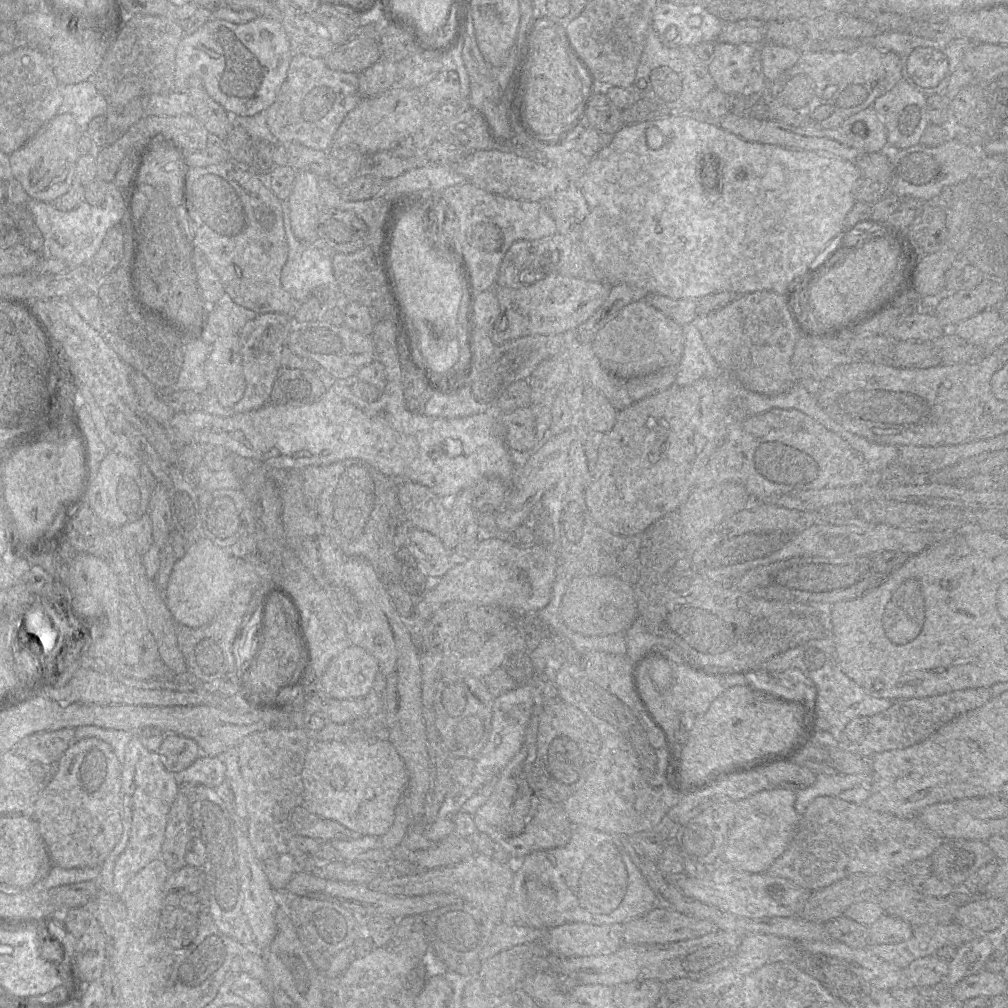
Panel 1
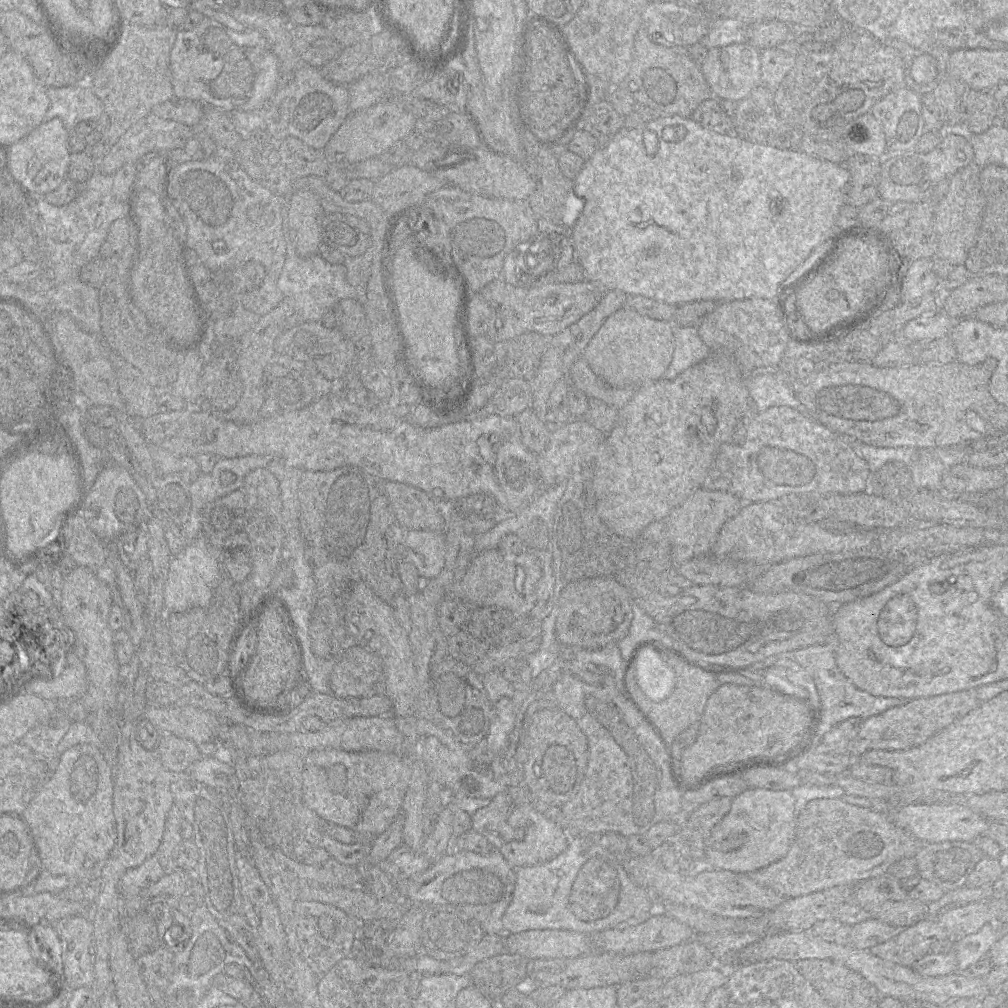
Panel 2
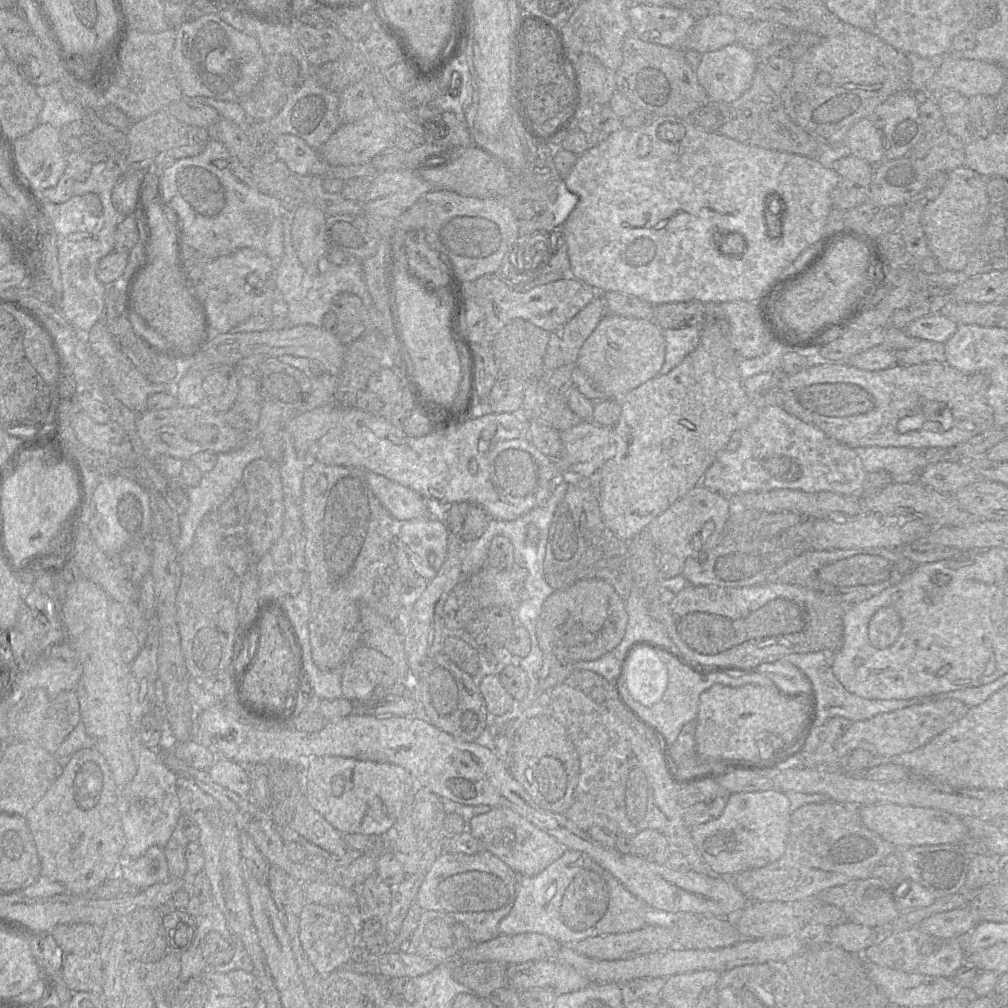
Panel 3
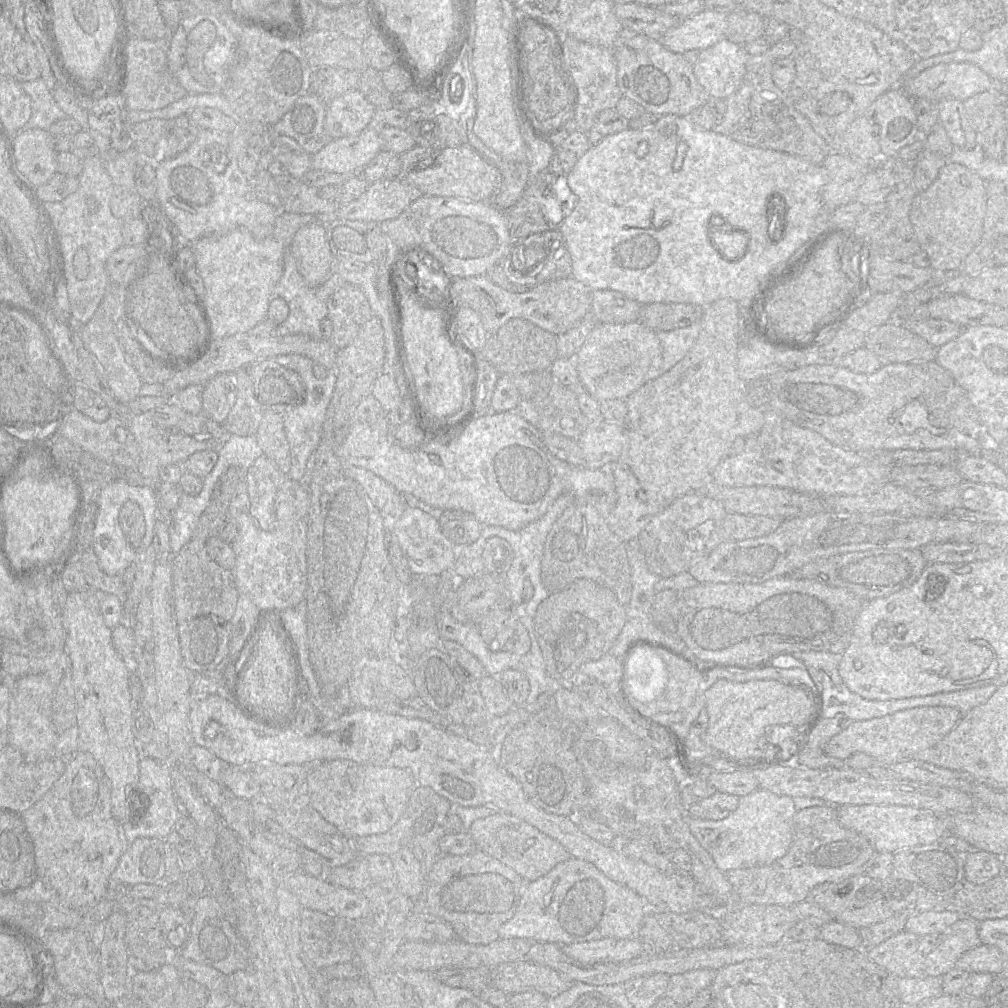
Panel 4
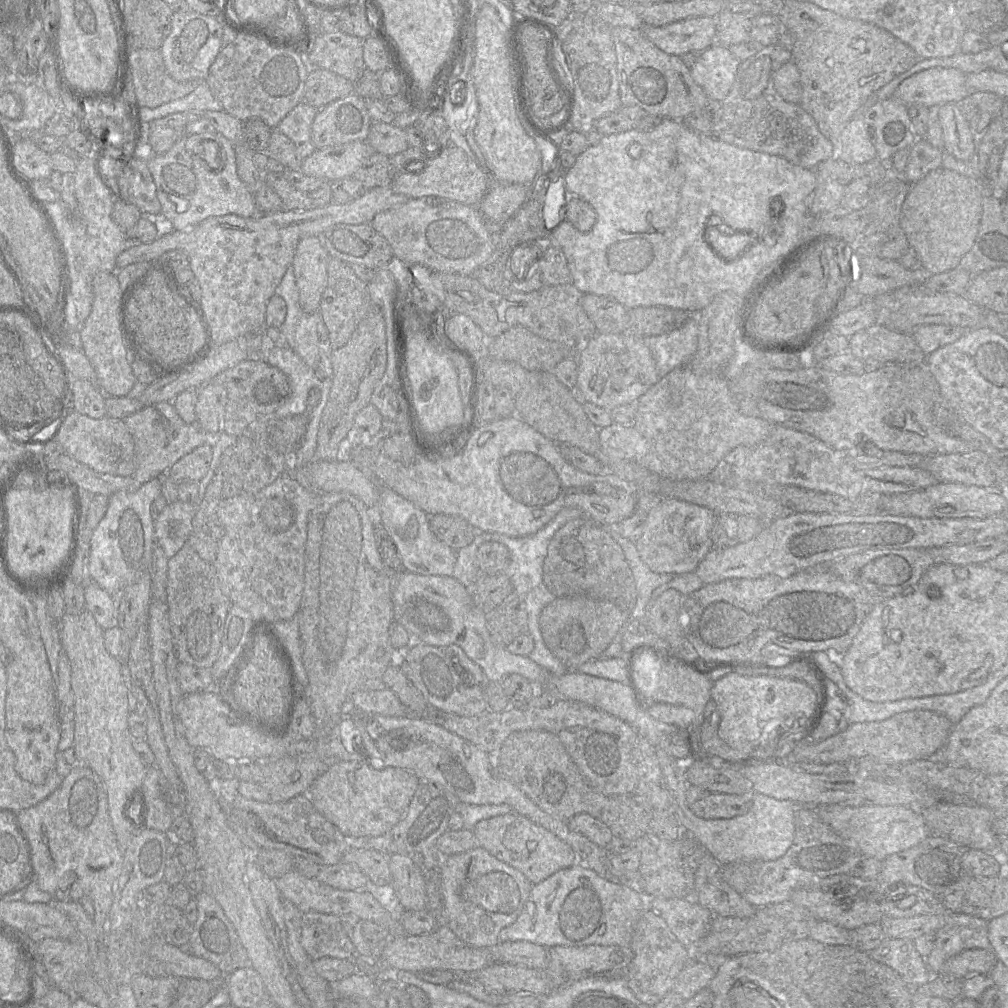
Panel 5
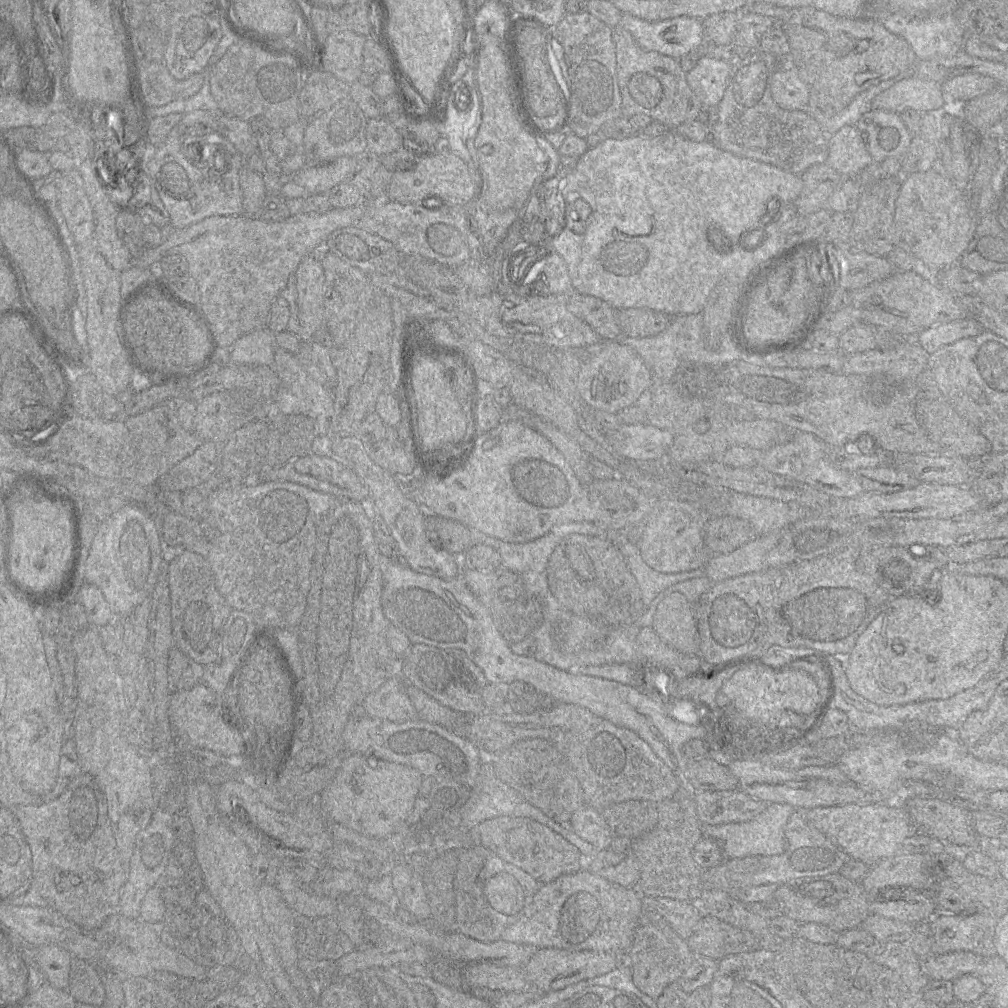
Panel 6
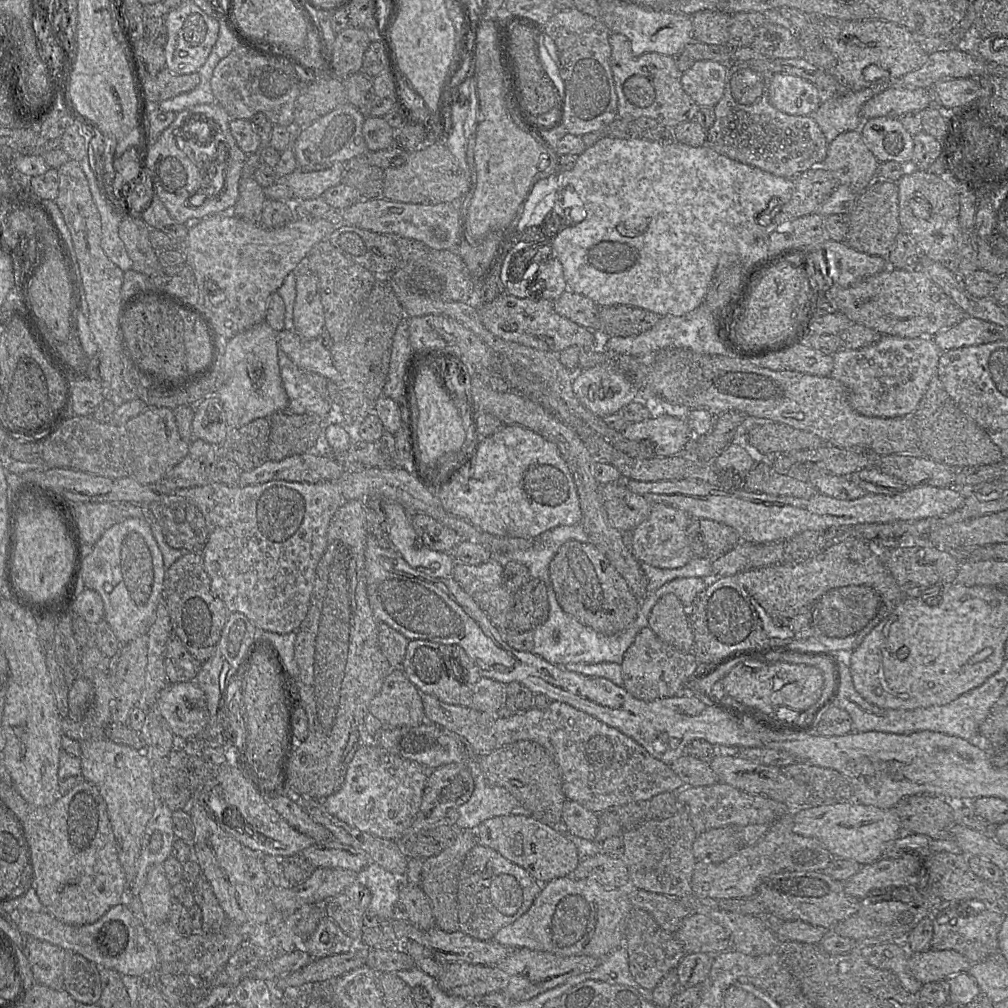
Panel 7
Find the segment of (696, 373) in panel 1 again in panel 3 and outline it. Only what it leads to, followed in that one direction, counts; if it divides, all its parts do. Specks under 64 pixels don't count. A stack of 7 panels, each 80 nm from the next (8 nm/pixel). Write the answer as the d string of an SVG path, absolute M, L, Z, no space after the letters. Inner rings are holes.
M690 326L682 329L663 329L666 341L664 364L659 374L667 374L678 366L683 359L699 344L702 327Z

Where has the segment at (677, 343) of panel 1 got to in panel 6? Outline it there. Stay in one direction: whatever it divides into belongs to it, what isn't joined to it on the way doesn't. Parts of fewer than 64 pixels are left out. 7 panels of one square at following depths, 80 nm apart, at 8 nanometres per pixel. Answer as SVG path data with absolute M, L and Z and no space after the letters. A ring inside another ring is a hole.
M601 340L588 347L590 357L582 362L576 386L584 401L594 410L618 413L634 404L653 382L650 369L630 347L617 340Z

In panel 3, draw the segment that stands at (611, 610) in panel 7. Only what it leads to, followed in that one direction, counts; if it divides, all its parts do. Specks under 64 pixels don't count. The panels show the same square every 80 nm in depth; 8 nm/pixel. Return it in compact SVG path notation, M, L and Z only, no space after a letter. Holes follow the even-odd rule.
M599 472L589 477L577 477L569 483L549 529L544 558L545 580L555 591L583 579L603 580L613 586L623 600L627 600L634 585L629 542L618 538L602 519L598 499Z

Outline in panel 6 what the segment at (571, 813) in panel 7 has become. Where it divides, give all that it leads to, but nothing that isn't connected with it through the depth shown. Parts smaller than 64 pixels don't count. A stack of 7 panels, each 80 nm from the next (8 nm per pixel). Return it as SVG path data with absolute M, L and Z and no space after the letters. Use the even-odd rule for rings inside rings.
M584 805L572 814L569 826L575 834L592 844L596 850L609 849L614 835L600 811Z

